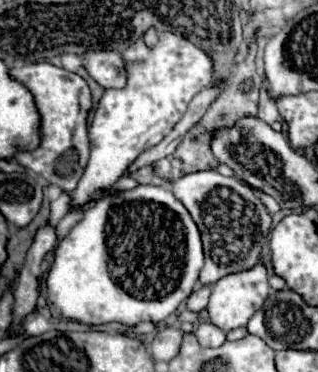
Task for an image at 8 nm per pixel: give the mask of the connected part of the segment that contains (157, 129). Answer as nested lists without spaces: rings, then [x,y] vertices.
[[[159,33],[155,45],[137,39],[121,53],[125,61],[127,87],[107,89],[97,103],[93,123],[89,127],[91,159],[73,191],[73,205],[87,205],[95,189],[113,185],[125,169],[149,147],[157,145],[171,133],[183,117],[189,101],[213,81],[213,59],[207,51],[175,33]]]

